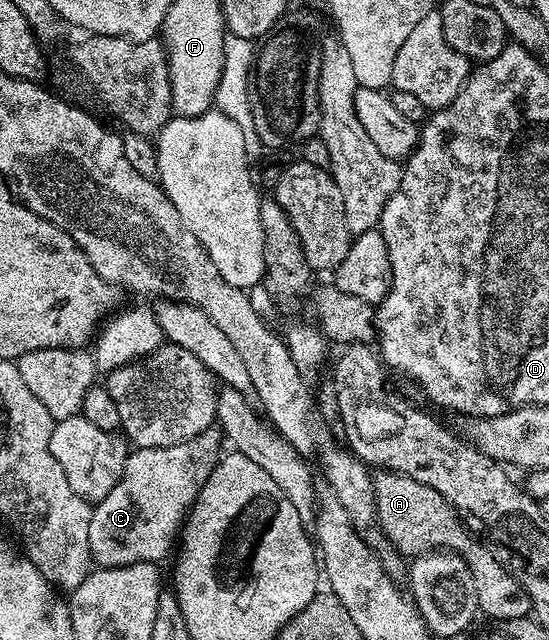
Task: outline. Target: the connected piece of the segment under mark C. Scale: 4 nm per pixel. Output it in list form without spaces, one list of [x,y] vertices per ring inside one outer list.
[[[212,428],[201,432],[193,440],[173,444],[165,448],[135,448],[130,451],[125,460],[123,475],[117,480],[113,492],[105,496],[100,502],[94,503],[89,520],[89,552],[92,563],[96,567],[128,566],[134,562],[162,563],[167,554],[167,548],[172,547],[177,533],[181,528],[181,521],[190,507],[194,497],[205,484],[205,480],[219,463],[221,434]]]

